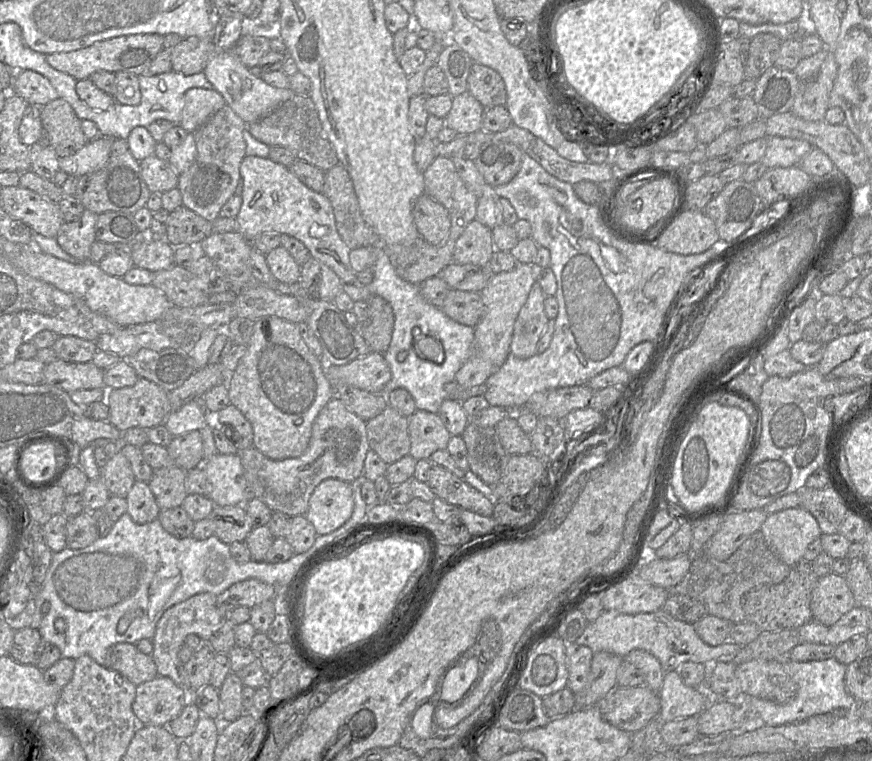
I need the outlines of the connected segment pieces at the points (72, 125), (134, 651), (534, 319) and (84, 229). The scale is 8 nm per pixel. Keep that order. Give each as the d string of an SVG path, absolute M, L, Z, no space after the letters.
M59 97L37 109L44 128L42 141L46 142L59 158L74 155L88 142L82 129L82 120L66 100Z
M130 643L111 646L104 666L121 673L136 686L158 676L152 656L142 653L135 644Z
M536 282L525 304L516 318L510 353L520 359L526 359L537 354L537 344L546 330L549 318L544 309L546 295Z
M86 210L80 219L64 222L56 236L61 248L78 262L90 261L90 251L96 240L95 228L98 215Z

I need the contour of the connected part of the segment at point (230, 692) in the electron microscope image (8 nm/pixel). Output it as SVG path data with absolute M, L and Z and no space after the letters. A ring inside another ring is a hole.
M230 672L218 689L220 700L220 721L230 723L246 711L242 699L243 684L235 672Z

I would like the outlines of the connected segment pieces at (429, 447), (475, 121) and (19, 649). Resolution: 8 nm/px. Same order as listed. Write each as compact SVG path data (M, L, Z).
M416 409L407 418L410 438L409 455L416 461L429 460L435 451L447 448L451 434L438 413Z
M468 91L453 97L452 108L446 118L445 125L459 135L467 135L482 129L484 106Z
M26 627L14 631L8 656L25 665L37 665L46 643L38 630Z

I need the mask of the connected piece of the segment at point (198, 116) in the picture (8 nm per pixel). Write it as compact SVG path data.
M189 89L184 95L179 125L188 133L194 133L225 105L224 98L215 89Z

